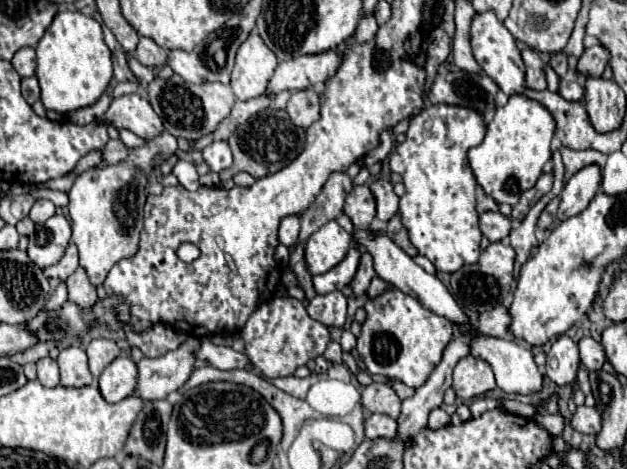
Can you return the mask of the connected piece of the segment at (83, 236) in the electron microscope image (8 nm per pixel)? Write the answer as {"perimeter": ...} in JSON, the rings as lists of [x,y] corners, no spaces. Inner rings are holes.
{"perimeter":[[[159,134],[141,148],[133,148],[125,162],[105,168],[91,168],[81,174],[69,190],[69,216],[73,226],[73,242],[79,250],[79,266],[87,272],[89,282],[99,288],[109,270],[123,258],[131,258],[139,248],[139,232],[143,228],[145,186],[153,168],[177,152],[173,134]]]}

